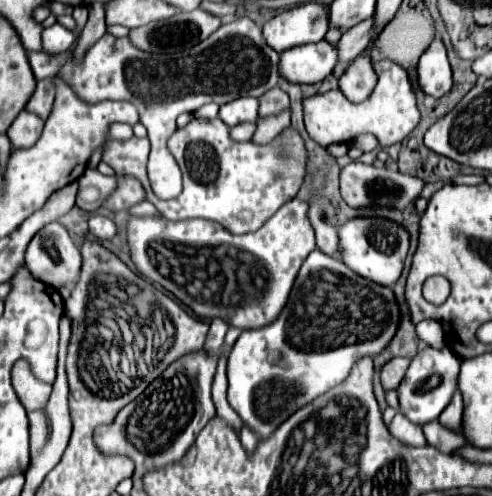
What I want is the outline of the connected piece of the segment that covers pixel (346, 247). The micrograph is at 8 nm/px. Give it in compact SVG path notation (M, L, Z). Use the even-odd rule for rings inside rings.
M354 218L348 224L340 226L340 250L342 260L358 276L368 278L380 286L394 286L402 274L404 260L408 254L408 232L398 224L392 224L382 218Z

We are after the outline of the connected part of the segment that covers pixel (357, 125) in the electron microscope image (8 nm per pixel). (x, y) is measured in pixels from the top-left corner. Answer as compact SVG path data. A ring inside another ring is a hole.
M376 62L374 68L378 74L378 84L364 104L352 104L344 100L342 92L338 90L316 94L304 100L304 124L314 142L326 148L328 144L336 142L346 144L358 134L374 134L380 146L390 146L404 140L404 136L408 136L408 132L418 126L420 112L416 108L416 96L410 88L410 80L404 68L394 62Z

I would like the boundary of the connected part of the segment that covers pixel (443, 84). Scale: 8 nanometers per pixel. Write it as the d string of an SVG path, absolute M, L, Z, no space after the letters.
M434 38L418 62L418 84L420 90L432 98L440 98L452 88L452 70L440 38Z

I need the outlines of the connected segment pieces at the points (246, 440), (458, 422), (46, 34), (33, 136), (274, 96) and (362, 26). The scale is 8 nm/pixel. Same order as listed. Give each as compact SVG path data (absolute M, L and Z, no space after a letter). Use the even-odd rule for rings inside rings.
M242 426L242 432L240 432L240 440L242 440L242 446L246 450L254 450L256 444L258 444L258 436L254 432L248 430L248 426Z
M454 392L454 398L442 412L442 424L454 432L460 432L462 428L462 396L460 392Z
M52 24L50 28L42 30L42 48L48 54L60 54L66 52L74 42L74 34L60 26L60 24Z
M26 110L20 112L20 116L12 122L8 128L8 138L12 142L12 148L30 148L36 144L44 128L44 122Z
M270 88L268 92L264 92L264 96L258 98L258 102L260 102L258 114L260 114L262 118L266 118L266 116L276 116L276 114L280 114L280 112L284 112L284 110L290 108L290 98L288 98L288 94L286 94L284 90L280 90L280 88Z
M364 20L356 28L350 28L348 32L344 32L336 44L338 62L340 64L352 62L356 56L360 56L360 52L364 52L370 38L372 38L372 20Z

